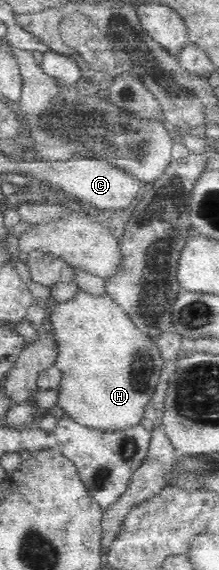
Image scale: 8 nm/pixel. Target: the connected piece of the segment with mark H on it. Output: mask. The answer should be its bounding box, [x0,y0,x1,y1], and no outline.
[47,289,164,430]

